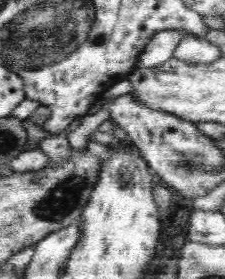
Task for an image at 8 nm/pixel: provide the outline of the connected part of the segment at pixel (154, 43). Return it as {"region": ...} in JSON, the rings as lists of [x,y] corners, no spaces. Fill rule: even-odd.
{"region":[[[164,30],[154,34],[150,43],[140,53],[138,65],[154,67],[168,61],[176,53],[177,45],[184,37],[183,30]]]}

